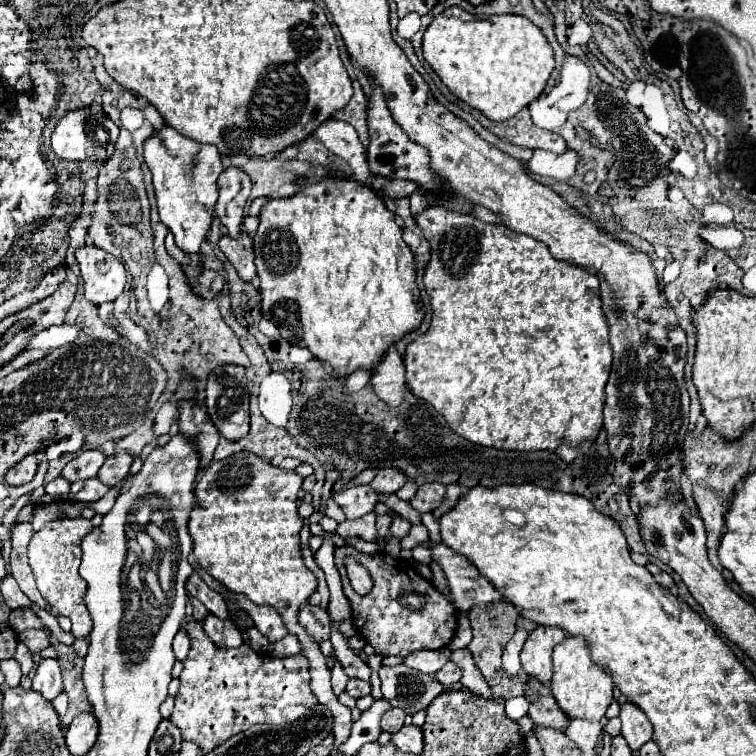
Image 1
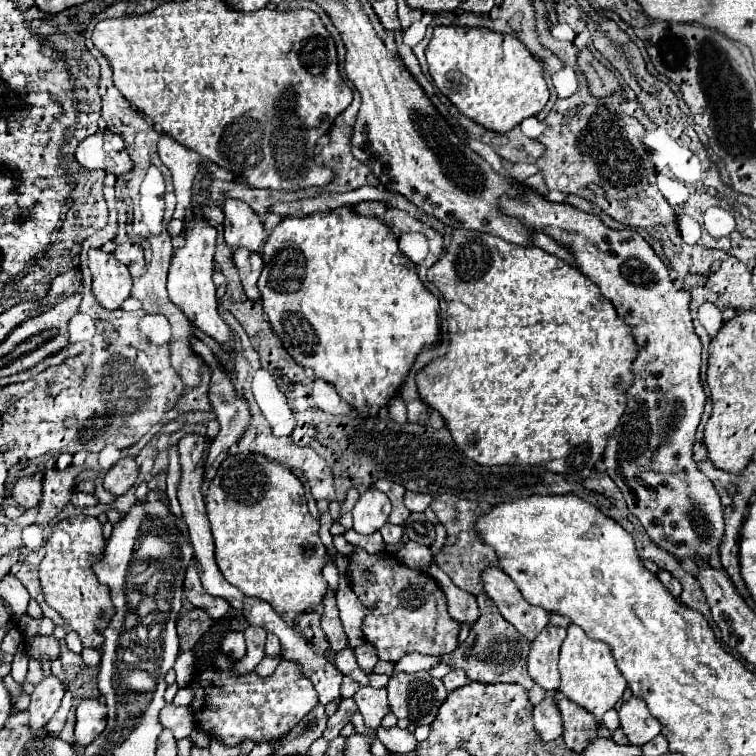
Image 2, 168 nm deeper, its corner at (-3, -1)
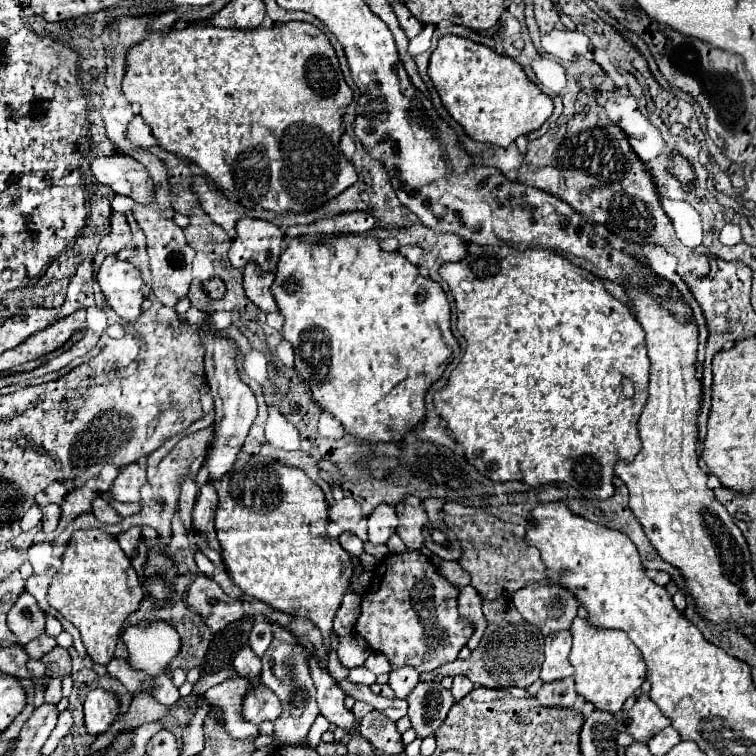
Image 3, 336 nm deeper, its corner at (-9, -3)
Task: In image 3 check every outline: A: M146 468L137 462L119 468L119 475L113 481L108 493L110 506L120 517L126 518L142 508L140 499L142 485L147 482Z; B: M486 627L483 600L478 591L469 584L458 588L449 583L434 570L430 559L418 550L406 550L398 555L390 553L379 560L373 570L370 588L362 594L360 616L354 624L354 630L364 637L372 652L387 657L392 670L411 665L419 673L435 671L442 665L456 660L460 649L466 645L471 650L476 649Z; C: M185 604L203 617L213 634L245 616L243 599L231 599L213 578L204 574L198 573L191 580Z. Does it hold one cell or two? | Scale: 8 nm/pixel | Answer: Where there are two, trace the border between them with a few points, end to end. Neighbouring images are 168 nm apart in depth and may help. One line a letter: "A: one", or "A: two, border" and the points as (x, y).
A: two, border (140, 500), (125, 501), (110, 501)
B: two, border (459, 588), (456, 597), (456, 610), (472, 627), (472, 632), (466, 642), (467, 644)
C: one

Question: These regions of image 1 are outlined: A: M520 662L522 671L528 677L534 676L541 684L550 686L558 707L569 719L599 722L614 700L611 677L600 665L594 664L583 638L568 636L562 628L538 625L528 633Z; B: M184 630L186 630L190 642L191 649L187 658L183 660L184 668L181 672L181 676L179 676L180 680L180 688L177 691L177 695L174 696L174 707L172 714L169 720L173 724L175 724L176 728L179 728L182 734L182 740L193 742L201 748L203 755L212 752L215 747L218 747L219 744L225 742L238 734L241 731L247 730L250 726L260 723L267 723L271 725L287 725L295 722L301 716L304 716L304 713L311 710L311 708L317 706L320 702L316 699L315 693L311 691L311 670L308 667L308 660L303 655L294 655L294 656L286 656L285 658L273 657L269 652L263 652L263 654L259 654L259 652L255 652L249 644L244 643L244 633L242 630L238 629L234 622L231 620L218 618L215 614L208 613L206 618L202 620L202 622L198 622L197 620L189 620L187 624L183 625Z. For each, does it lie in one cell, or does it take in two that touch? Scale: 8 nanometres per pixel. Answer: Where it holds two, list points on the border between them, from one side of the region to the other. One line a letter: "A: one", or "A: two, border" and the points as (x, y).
A: two, border (566, 635), (552, 651), (551, 663), (553, 668), (549, 685)
B: two, border (202, 622), (204, 632), (217, 645), (236, 647), (243, 643)

